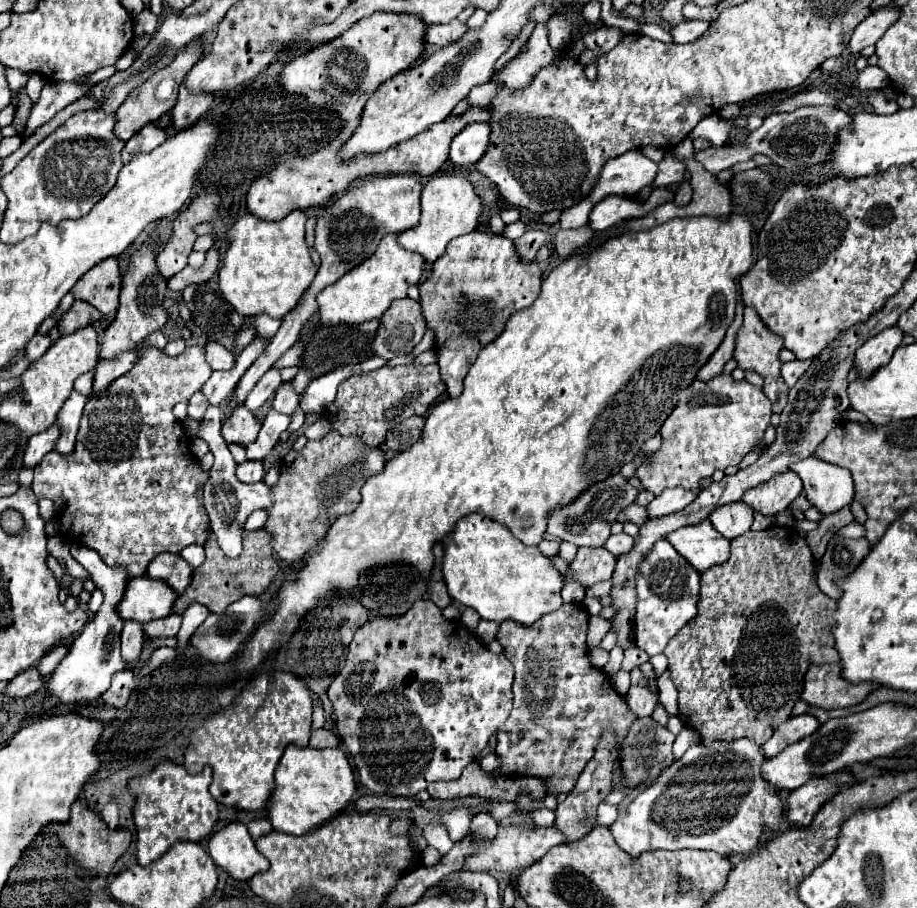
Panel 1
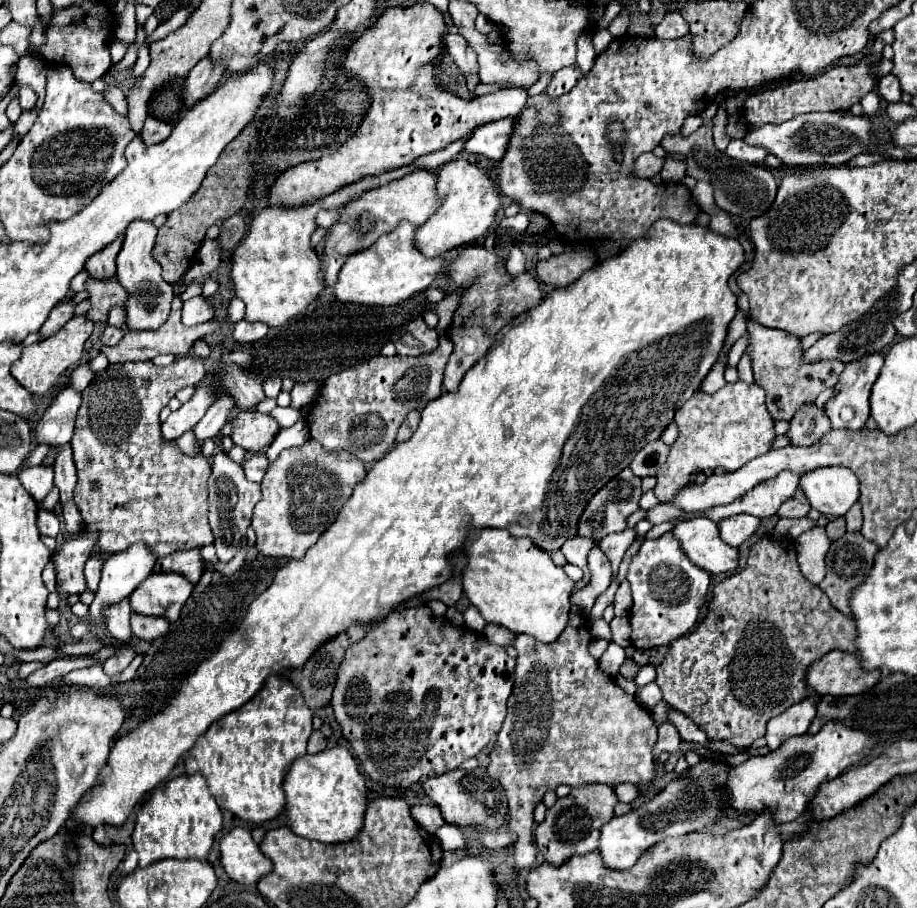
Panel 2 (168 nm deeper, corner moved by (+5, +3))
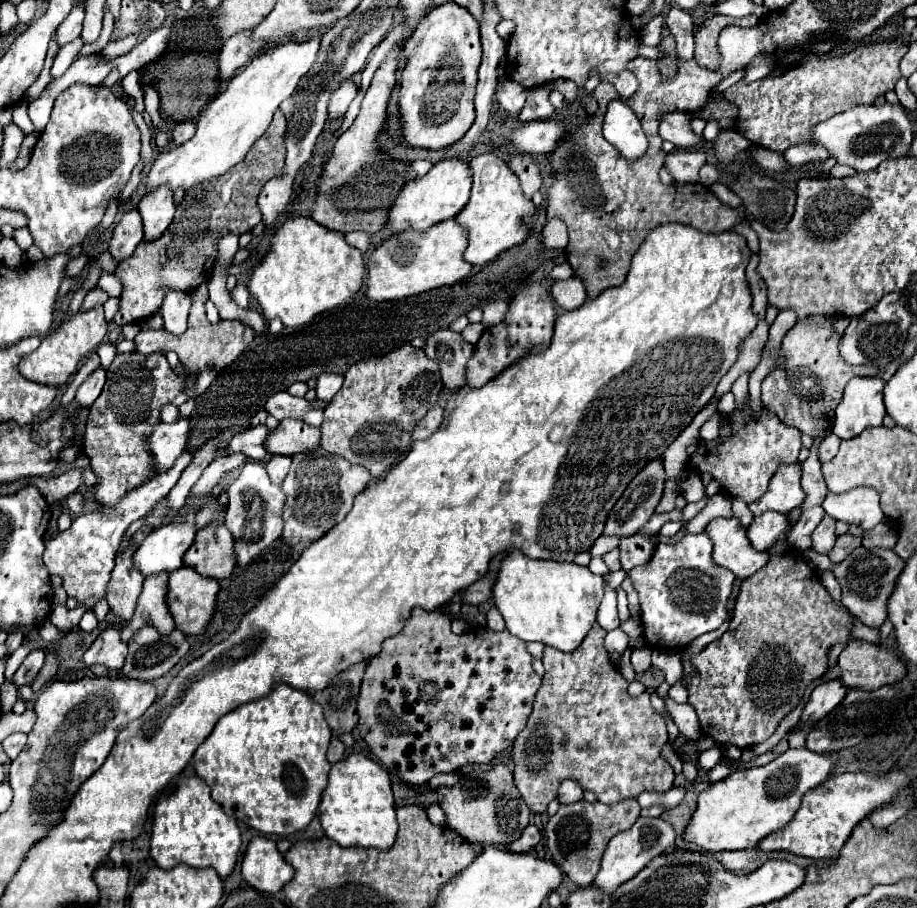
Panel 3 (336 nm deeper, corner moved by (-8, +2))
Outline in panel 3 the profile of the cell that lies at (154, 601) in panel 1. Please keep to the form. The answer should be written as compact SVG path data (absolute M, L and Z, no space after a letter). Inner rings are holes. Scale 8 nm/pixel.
M180 567L178 571L170 573L168 577L168 593L166 593L166 605L176 621L176 629L180 629L186 635L198 635L206 629L216 603L218 593L218 581L210 577L198 575L192 567Z

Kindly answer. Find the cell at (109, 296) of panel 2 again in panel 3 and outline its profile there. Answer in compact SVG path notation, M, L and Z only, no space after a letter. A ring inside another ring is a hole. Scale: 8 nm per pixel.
M282 111L274 113L266 135L254 143L250 155L234 167L234 171L226 171L222 179L212 179L212 183L202 183L196 191L212 191L212 199L194 199L190 195L184 197L184 203L176 209L174 221L170 229L152 243L140 243L136 251L118 263L114 277L122 283L120 295L120 309L114 315L116 325L124 323L140 323L140 319L150 317L158 311L164 297L164 289L178 289L178 291L194 291L198 285L208 281L208 271L214 269L214 261L218 255L218 241L224 233L242 233L250 231L254 225L262 221L258 211L258 193L262 185L280 175L284 167L284 133L286 133L286 119ZM232 181L232 183L230 183ZM232 189L232 195L230 195Z

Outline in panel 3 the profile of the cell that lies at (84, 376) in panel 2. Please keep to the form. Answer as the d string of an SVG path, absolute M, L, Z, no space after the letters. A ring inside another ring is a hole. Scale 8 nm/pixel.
M102 343L98 347L98 357L100 357L102 369L108 369L110 363L114 361L114 357L116 357L116 345L114 343Z

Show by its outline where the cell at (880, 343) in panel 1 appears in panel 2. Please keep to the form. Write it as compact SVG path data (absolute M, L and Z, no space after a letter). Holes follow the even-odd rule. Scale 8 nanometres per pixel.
M869 354L861 360L849 362L847 368L841 372L839 382L833 388L833 396L825 404L825 414L831 420L831 428L849 428L861 430L869 418L869 394L871 386L875 384L879 370L883 366L883 354Z

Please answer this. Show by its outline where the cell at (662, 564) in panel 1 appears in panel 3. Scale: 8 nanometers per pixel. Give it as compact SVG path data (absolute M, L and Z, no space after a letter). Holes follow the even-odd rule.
M706 533L684 535L674 545L660 543L646 565L630 571L640 595L640 619L644 639L654 649L678 649L696 637L718 629L726 619L726 603L732 593L734 575L712 561L712 543Z

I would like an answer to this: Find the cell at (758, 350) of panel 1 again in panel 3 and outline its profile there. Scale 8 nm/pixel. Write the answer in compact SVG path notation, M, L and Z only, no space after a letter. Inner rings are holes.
M814 315L810 319L798 321L782 339L782 355L784 365L774 369L762 381L762 399L770 411L774 411L782 423L798 427L810 437L820 435L822 429L832 425L834 409L842 399L842 391L846 383L854 375L878 375L878 367L870 365L848 365L838 355L838 333L832 331L834 317Z

